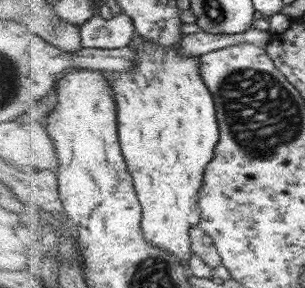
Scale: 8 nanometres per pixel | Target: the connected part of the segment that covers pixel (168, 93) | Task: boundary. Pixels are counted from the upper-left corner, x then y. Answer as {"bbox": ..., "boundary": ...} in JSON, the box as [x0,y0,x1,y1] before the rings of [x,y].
{"bbox":[106,38,221,268],"boundary":[[[148,38],[144,41],[144,51],[135,50],[139,54],[139,63],[131,72],[106,71],[106,75],[116,91],[121,143],[141,197],[146,238],[150,243],[174,252],[182,265],[189,268],[194,253],[193,229],[202,221],[201,191],[205,186],[205,172],[221,142],[217,100],[203,76],[201,56],[185,56],[181,44],[162,46]]]}

